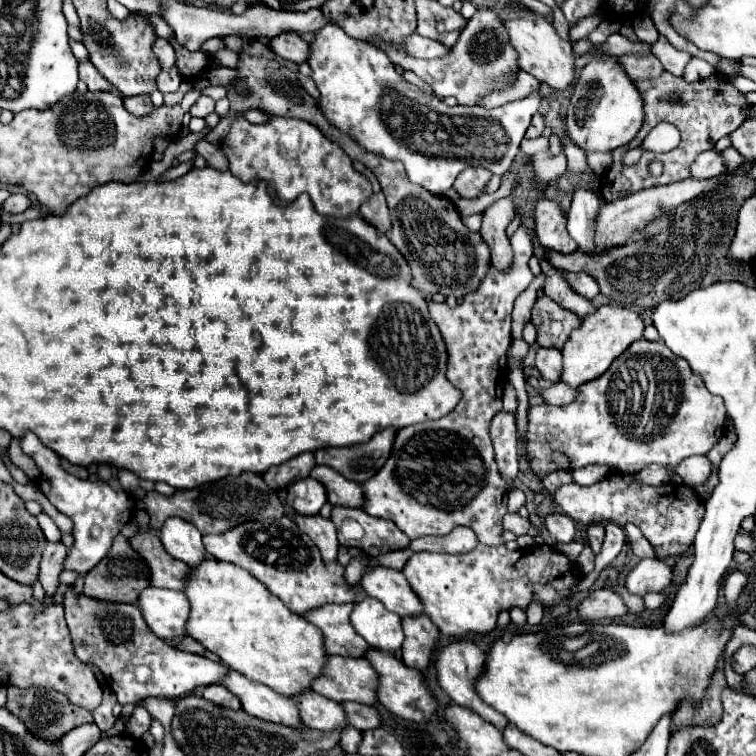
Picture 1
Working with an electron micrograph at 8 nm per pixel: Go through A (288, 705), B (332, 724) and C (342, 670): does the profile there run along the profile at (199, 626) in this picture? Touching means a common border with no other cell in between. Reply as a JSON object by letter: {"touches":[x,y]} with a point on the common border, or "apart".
{"A":{"touches":[260,682]},"B":{"touches":[302,693]},"C":{"touches":[321,674]}}

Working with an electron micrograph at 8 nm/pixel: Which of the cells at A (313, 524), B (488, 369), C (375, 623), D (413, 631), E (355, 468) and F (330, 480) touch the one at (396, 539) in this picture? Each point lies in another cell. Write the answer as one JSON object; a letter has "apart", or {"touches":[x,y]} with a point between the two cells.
{"A":{"touches":[335,530]},"B":{"touches":[389,521]},"C":"apart","D":"apart","E":"apart","F":{"touches":[348,506]}}

